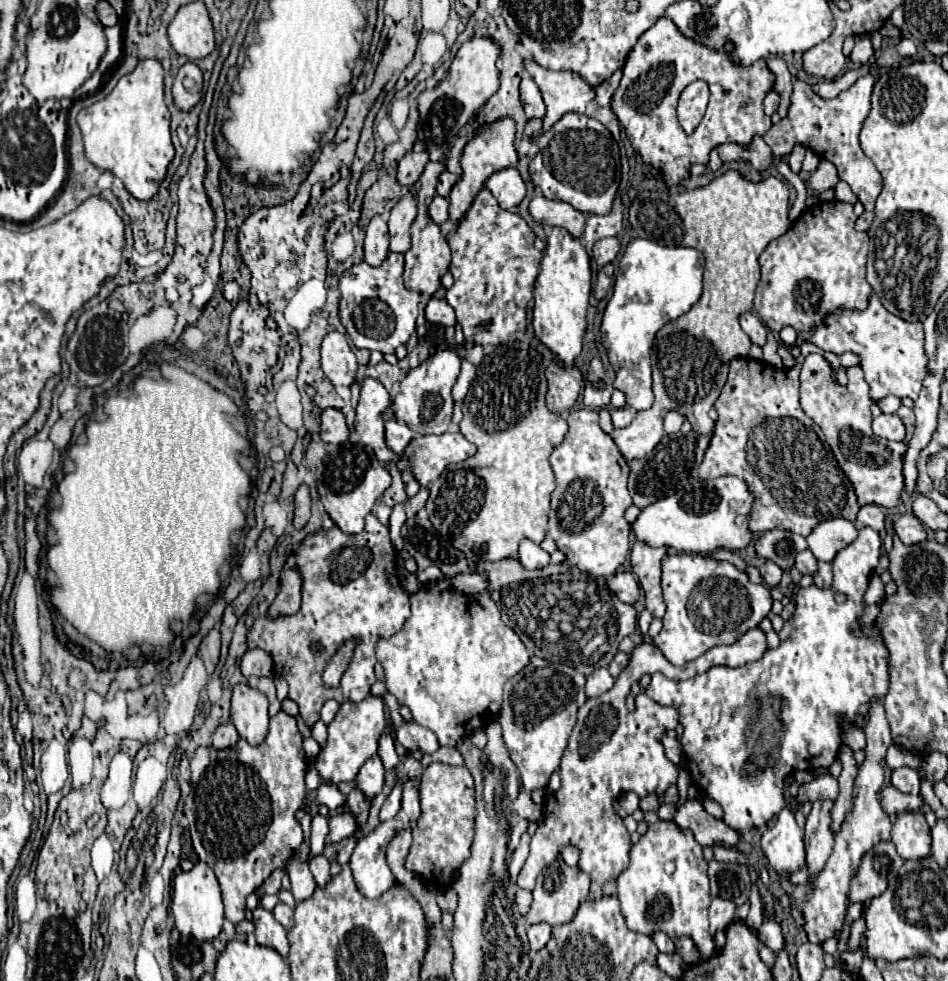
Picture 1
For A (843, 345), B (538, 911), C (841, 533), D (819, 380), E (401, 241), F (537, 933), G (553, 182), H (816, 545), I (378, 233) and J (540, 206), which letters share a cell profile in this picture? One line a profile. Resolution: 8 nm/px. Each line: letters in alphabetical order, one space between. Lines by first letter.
A
B
C H
D
E
F
G
I
J

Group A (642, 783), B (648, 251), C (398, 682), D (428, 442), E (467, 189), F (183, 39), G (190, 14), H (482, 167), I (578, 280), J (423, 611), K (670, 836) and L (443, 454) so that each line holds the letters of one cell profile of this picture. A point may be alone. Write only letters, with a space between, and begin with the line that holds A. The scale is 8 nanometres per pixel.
A
B
C J
D L
E H
F G
I
K

